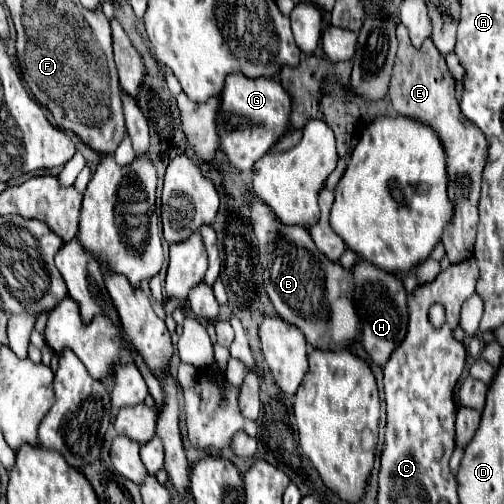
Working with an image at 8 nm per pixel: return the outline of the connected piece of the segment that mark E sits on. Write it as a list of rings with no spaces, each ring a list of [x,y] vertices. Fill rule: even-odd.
[[[397,25],[397,63],[391,77],[389,95],[393,97],[393,109],[399,115],[417,119],[429,125],[441,139],[447,153],[447,175],[449,175],[449,199],[453,203],[453,215],[449,227],[443,231],[443,245],[451,263],[459,263],[471,255],[475,233],[477,233],[477,205],[481,193],[481,177],[487,161],[487,139],[479,127],[475,127],[459,109],[455,97],[455,81],[443,63],[437,47],[427,39],[421,49],[415,49],[409,41],[407,29]]]

